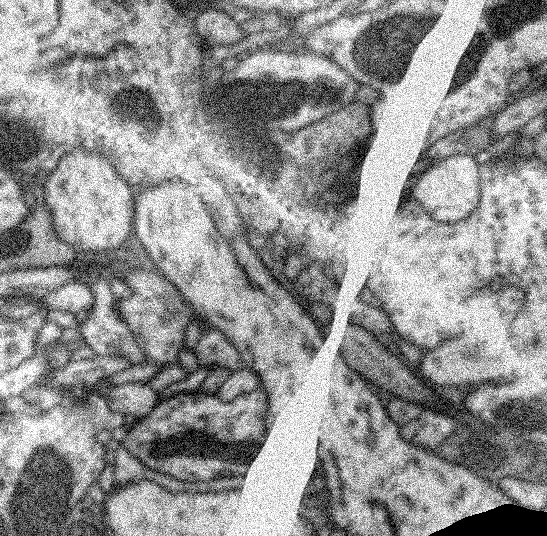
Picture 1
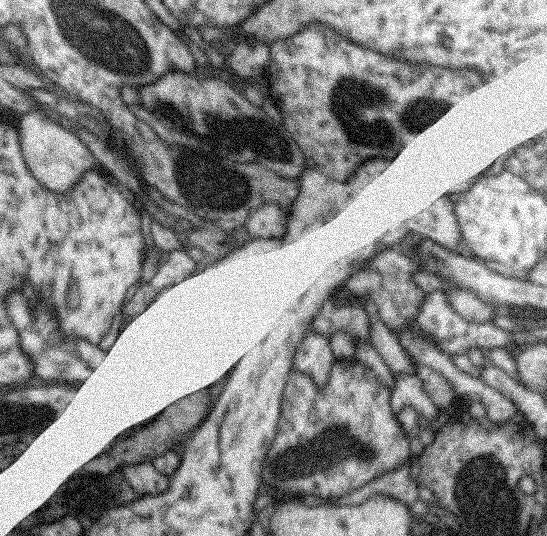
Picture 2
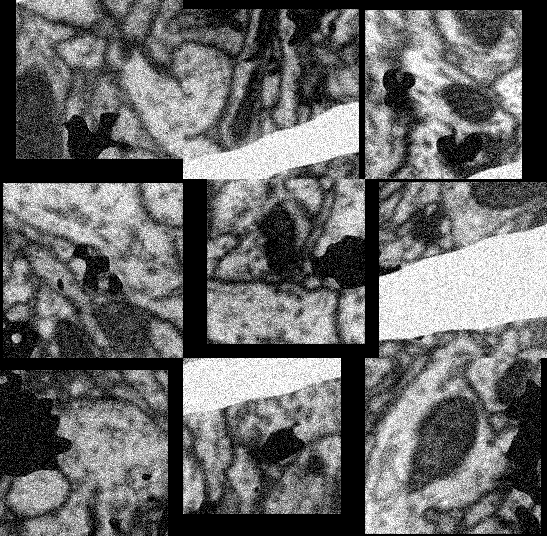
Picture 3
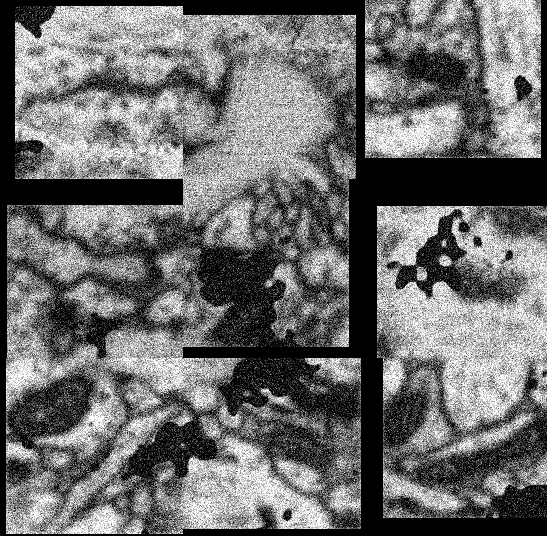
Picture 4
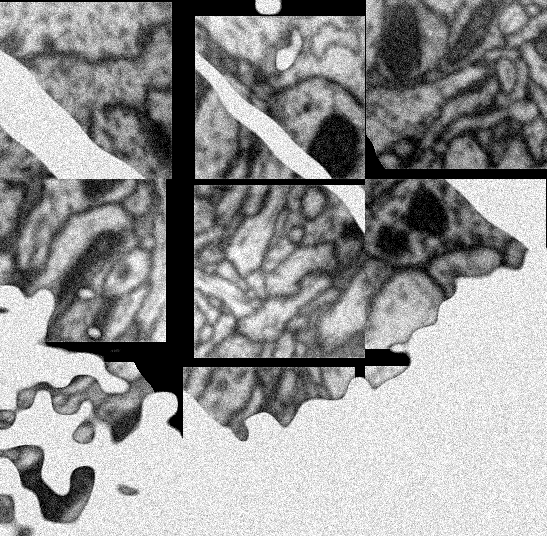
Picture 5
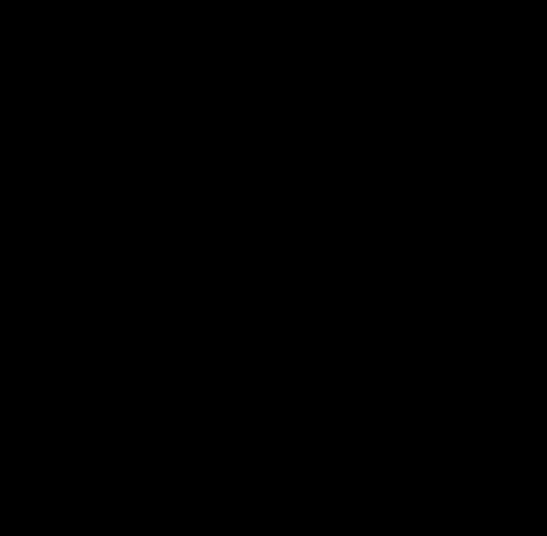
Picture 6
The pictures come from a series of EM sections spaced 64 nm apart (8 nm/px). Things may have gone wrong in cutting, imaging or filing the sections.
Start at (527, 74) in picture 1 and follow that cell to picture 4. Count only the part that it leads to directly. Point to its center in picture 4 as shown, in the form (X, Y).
(141, 397)

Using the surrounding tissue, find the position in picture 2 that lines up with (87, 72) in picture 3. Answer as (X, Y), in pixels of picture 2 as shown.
(250, 232)

